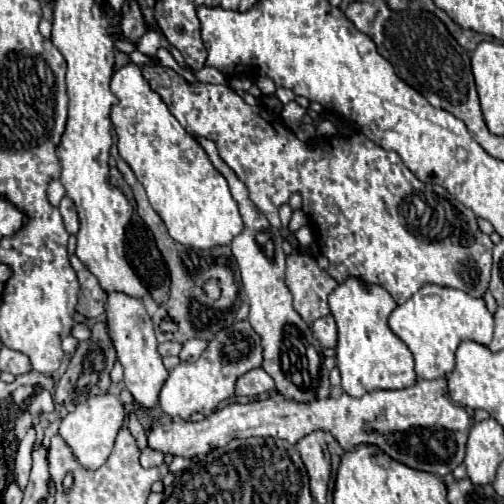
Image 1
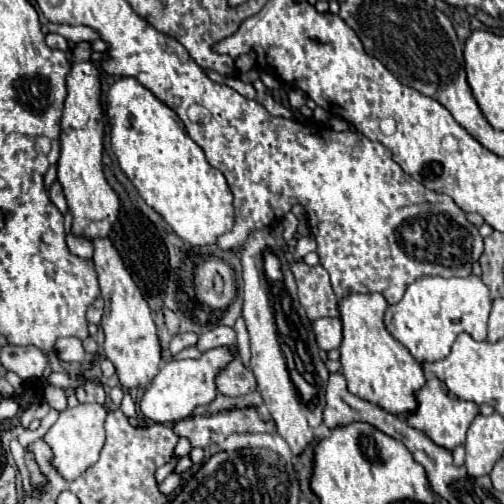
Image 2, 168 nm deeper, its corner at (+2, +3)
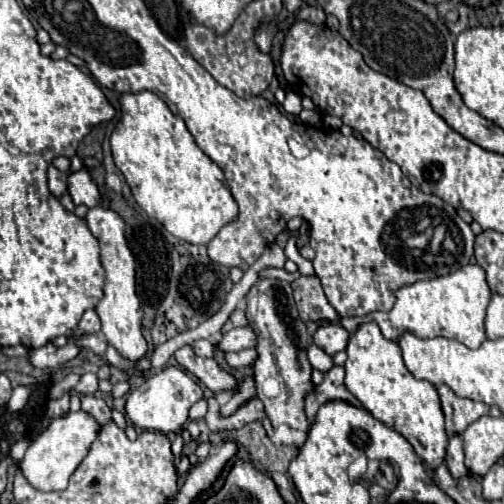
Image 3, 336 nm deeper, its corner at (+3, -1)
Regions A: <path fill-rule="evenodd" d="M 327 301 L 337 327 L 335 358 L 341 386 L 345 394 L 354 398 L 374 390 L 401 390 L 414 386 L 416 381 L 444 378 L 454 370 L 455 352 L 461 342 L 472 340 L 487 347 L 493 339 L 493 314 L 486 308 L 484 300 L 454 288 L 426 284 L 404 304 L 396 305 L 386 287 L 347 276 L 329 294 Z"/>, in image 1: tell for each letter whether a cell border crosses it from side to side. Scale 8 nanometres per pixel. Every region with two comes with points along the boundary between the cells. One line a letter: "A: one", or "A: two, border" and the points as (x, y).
A: two, border (396, 305), (387, 318), (387, 325), (411, 353), (413, 370), (417, 380)

